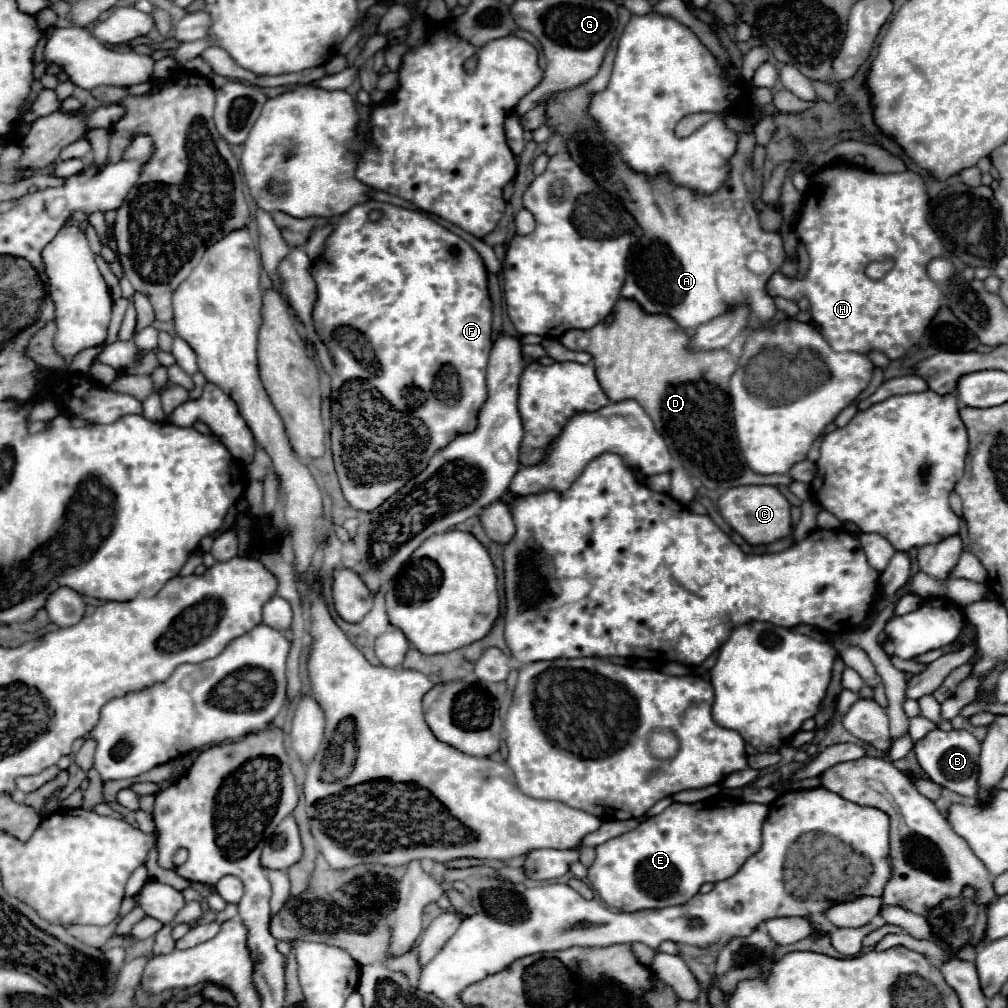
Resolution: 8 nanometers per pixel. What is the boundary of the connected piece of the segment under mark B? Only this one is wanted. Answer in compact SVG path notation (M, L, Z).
M930 731L922 741L914 747L920 767L928 773L928 777L954 793L960 793L968 799L974 799L980 791L978 787L978 757L980 757L980 741L968 731Z

